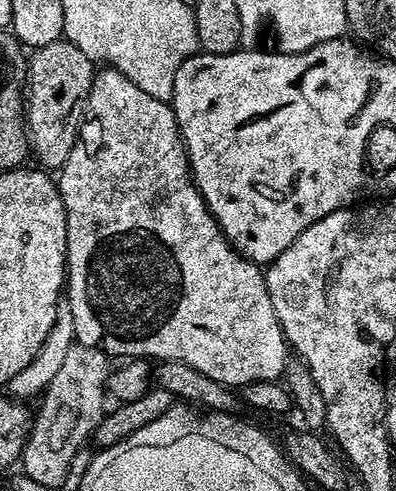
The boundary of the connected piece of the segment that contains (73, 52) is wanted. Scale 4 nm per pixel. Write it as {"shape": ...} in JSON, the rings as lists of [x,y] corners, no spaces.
{"shape":[[[66,38],[49,42],[30,53],[25,68],[25,119],[29,148],[39,159],[40,169],[58,170],[69,158],[69,150],[73,150],[79,139],[79,125],[96,71],[90,58]]]}

